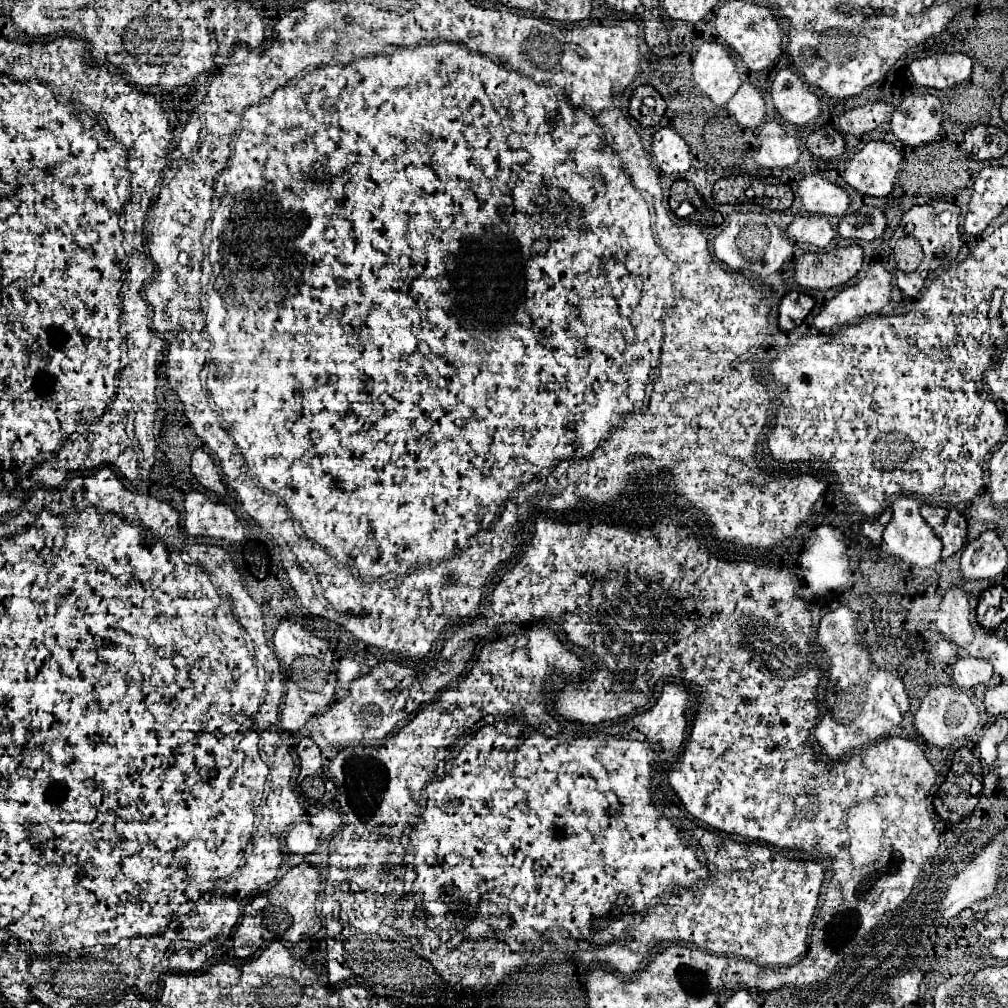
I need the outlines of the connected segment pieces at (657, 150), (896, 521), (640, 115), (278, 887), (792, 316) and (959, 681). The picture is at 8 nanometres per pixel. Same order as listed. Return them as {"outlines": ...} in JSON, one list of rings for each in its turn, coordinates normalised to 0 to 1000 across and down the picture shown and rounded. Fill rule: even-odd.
{"outlines":[[[[667,126],[653,128],[647,136],[647,142],[647,152],[651,154],[659,172],[679,174],[687,166],[687,154],[681,150],[681,140]]],[[[891,493],[887,497],[887,511],[881,519],[881,523],[877,525],[877,537],[873,541],[873,545],[879,551],[887,551],[891,555],[895,555],[901,561],[911,561],[911,563],[923,563],[927,559],[933,557],[933,549],[935,549],[935,537],[929,533],[929,529],[925,527],[925,523],[915,515],[913,511],[913,495],[907,493]]],[[[641,84],[641,86],[633,86],[625,98],[625,114],[635,122],[635,124],[641,124],[641,126],[647,126],[647,124],[653,124],[653,120],[657,118],[661,110],[661,102],[659,98],[655,96],[655,92]],[[641,96],[647,96],[651,98],[651,104],[649,106],[641,106],[639,104],[639,98]]],[[[306,856],[290,860],[266,886],[250,892],[240,908],[240,916],[232,926],[232,945],[242,951],[254,945],[262,936],[270,934],[286,934],[296,936],[304,928],[310,930],[317,924],[319,914],[313,906],[313,890],[317,884],[317,864]]],[[[784,289],[774,301],[774,326],[784,328],[792,324],[800,313],[808,307],[810,299],[808,295],[796,291],[796,289]]],[[[956,652],[946,660],[946,680],[952,684],[976,680],[982,674],[984,674],[984,660],[978,658],[978,654]]]]}

